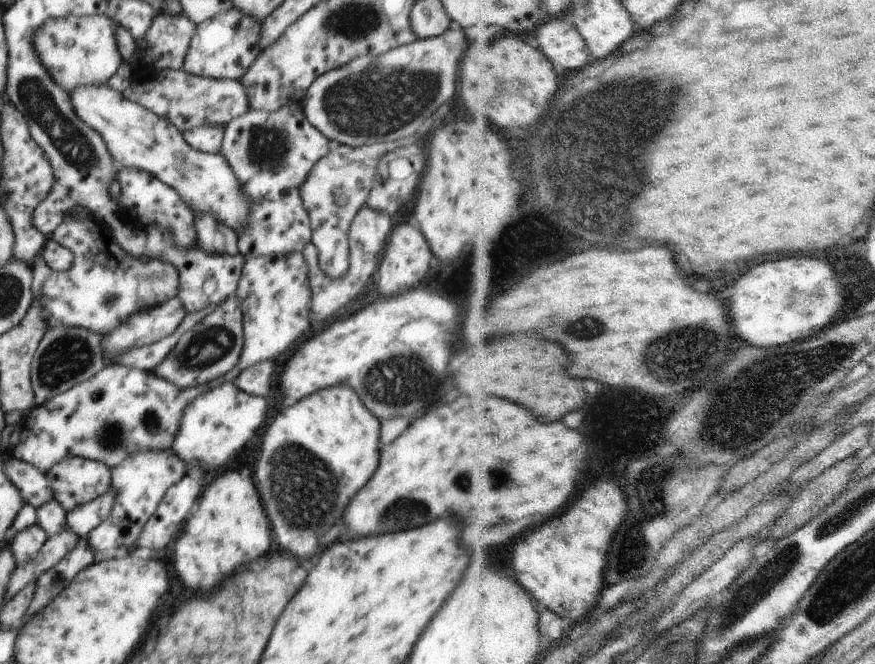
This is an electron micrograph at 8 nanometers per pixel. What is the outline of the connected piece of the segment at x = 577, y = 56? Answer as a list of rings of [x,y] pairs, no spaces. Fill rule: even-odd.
[[[564,15],[547,19],[538,30],[539,47],[556,66],[563,66],[566,70],[582,70],[591,64],[593,54],[589,42],[575,24],[566,21]]]

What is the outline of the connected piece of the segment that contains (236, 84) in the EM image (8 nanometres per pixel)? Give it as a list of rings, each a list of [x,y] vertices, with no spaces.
[[[152,67],[135,68],[130,86],[122,91],[122,96],[134,98],[134,102],[142,106],[146,104],[148,110],[174,122],[180,130],[190,130],[192,126],[201,127],[208,123],[225,125],[250,111],[246,90],[239,80],[199,77],[183,69],[160,71]]]

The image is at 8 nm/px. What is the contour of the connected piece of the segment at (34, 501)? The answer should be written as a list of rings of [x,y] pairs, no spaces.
[[[11,456],[5,457],[4,474],[18,488],[18,492],[22,494],[22,500],[35,509],[54,499],[48,477],[32,464]]]

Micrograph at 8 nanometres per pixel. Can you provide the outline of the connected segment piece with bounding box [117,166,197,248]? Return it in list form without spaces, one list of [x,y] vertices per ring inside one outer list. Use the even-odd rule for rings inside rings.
[[[124,166],[118,174],[117,181],[121,190],[118,204],[122,206],[122,210],[126,210],[124,218],[132,226],[145,225],[146,228],[158,226],[162,232],[172,232],[174,244],[178,244],[178,248],[192,248],[196,244],[197,234],[194,230],[194,218],[190,214],[190,208],[186,208],[186,204],[180,200],[176,190],[172,190],[167,184],[162,184],[154,174]]]

